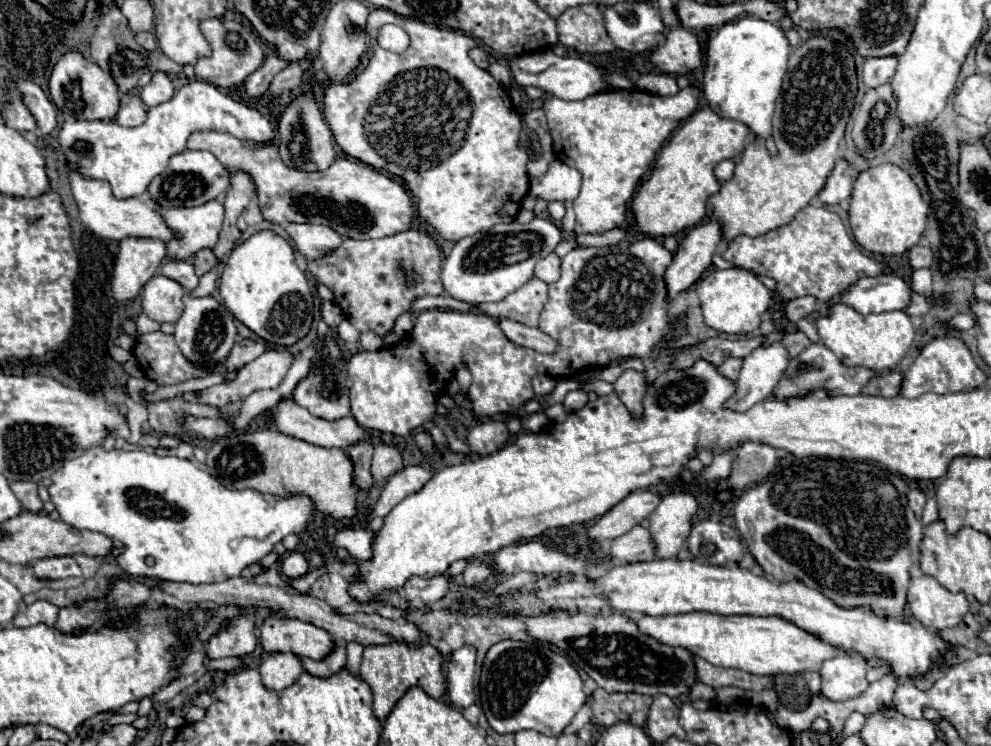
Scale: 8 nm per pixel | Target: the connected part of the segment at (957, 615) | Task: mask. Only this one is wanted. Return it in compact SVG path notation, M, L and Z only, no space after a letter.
M931 576L911 580L907 602L913 616L931 630L953 628L969 612L965 594L951 594Z

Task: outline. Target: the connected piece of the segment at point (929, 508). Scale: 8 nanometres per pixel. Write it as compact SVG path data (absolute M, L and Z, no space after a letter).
M929 498L927 504L925 504L925 510L923 510L923 518L921 518L921 524L923 526L929 526L931 522L935 522L939 516L937 516L937 502L935 498Z

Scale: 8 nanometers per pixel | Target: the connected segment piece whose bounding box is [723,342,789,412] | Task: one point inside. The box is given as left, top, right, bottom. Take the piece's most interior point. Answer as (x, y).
(761, 370)

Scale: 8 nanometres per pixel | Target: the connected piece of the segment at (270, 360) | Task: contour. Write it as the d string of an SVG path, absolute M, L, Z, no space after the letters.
M269 350L269 352L263 352L259 358L255 358L253 362L245 364L243 368L239 368L233 380L227 380L223 384L217 384L217 386L199 390L199 392L185 392L181 398L187 400L187 402L191 402L191 404L209 404L209 406L215 406L215 408L223 408L223 406L227 406L231 402L245 400L255 390L277 388L279 382L283 380L283 376L287 374L291 362L293 362L293 356L287 350Z

